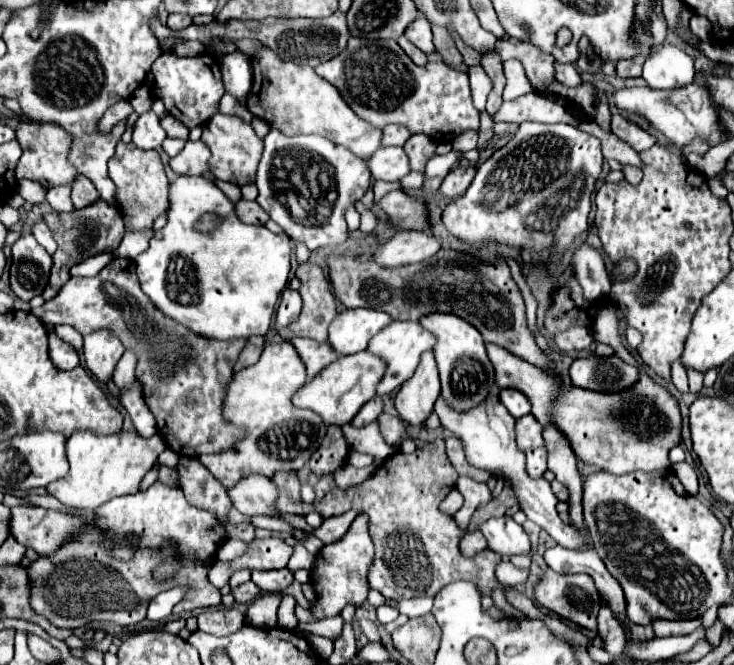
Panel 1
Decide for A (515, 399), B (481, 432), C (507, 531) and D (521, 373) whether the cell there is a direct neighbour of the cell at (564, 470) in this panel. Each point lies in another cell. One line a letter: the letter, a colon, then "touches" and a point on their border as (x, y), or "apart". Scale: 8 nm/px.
A: apart
B: touches (574, 526)
C: apart
D: touches (564, 437)

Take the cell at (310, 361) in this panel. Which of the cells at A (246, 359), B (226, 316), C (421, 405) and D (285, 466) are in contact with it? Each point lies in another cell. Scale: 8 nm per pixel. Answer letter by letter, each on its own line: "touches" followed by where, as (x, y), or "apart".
A: apart
B: apart
C: apart
D: touches (299, 358)

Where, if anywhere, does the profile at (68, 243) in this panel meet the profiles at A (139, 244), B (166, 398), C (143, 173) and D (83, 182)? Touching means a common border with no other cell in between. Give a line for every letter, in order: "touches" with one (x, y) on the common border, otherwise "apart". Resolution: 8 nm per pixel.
A: touches (119, 243)
B: touches (59, 290)
C: touches (121, 217)
D: touches (88, 204)

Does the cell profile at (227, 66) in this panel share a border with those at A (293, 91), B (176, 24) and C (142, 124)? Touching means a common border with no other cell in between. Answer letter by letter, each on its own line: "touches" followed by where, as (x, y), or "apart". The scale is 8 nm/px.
A: touches (251, 77)
B: apart
C: apart

